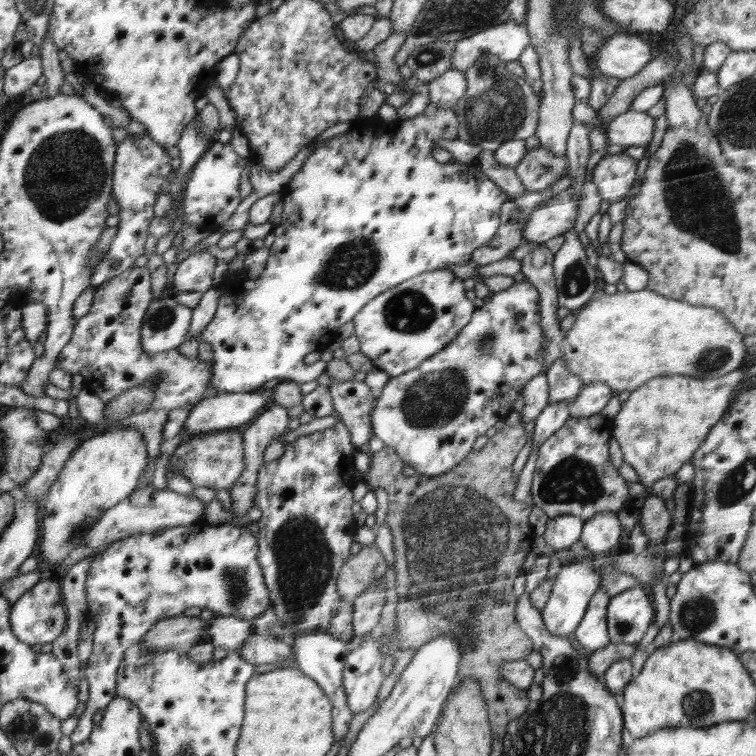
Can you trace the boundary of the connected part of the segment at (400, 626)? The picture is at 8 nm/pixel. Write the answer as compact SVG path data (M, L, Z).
M522 424L516 426L505 426L499 430L495 436L489 439L488 443L480 450L470 452L465 460L462 460L458 467L447 473L434 478L413 475L406 477L403 475L403 463L400 457L397 456L396 450L388 446L384 446L375 454L370 454L372 460L370 469L365 474L364 482L367 488L374 490L376 488L384 488L388 493L388 511L385 517L385 522L392 531L394 537L392 544L395 552L395 570L399 578L398 592L400 600L397 603L397 621L396 631L398 631L398 641L400 641L400 650L407 648L413 649L415 652L426 642L437 639L440 635L454 635L458 639L458 645L462 649L462 660L460 671L458 672L458 685L461 680L478 680L481 685L481 691L484 693L485 700L489 703L489 717L493 723L494 738L503 738L507 741L510 732L510 721L518 719L525 714L527 707L530 706L530 698L528 698L527 690L521 690L515 687L510 682L502 678L500 671L502 664L510 661L530 660L530 656L534 656L534 640L528 633L521 628L517 619L518 592L514 592L514 584L518 584L518 576L522 576L523 569L526 568L526 556L531 552L531 544L534 537L538 536L538 528L534 528L534 524L528 524L528 516L530 516L530 505L526 502L516 499L516 488L518 486L518 478L520 476L520 466L522 465L525 455L529 448L530 435L526 433Z

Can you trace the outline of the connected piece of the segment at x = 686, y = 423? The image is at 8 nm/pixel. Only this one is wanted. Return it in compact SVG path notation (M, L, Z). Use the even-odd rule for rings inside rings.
M741 369L704 380L686 375L658 376L630 394L617 416L614 439L620 445L624 461L636 470L644 488L676 475L684 464L692 462L697 449L722 420L740 380Z

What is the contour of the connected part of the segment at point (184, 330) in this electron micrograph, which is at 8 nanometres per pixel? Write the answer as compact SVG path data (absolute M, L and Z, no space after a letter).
M175 298L155 299L142 318L142 349L156 354L180 347L190 330L191 320L192 309Z

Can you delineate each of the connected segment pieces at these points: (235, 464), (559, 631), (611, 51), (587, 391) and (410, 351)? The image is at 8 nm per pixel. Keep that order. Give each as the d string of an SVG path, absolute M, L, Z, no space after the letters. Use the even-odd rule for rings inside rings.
M243 430L212 431L205 436L199 435L184 439L176 448L170 462L179 459L183 474L194 488L206 486L213 490L232 489L246 470L245 444Z
M585 561L569 563L562 566L557 574L555 583L552 585L551 594L546 605L541 609L541 616L544 618L543 626L554 634L567 638L569 634L576 631L592 602L593 595L601 586L601 576L592 568L592 563Z
M616 33L597 54L595 64L600 73L618 77L634 76L652 61L652 48L647 41L629 33Z
M604 382L586 384L581 388L581 395L570 402L569 416L578 419L599 414L614 395L612 388Z
M448 269L423 272L389 288L370 300L353 319L359 352L391 377L414 370L430 356L444 350L470 322L474 304L464 292L462 280Z

